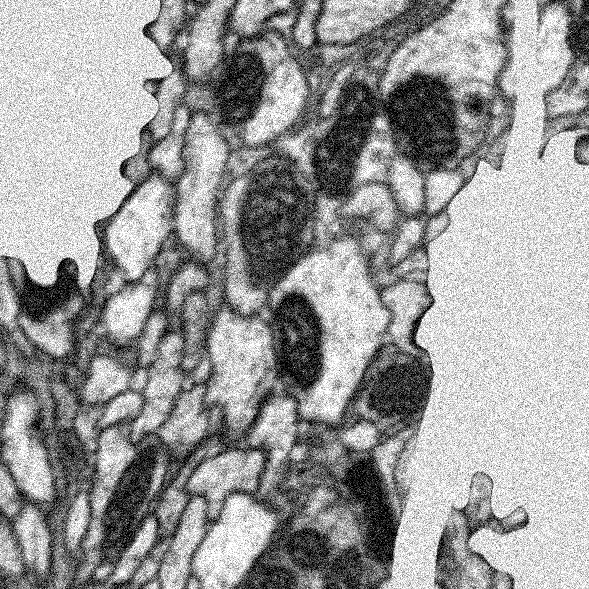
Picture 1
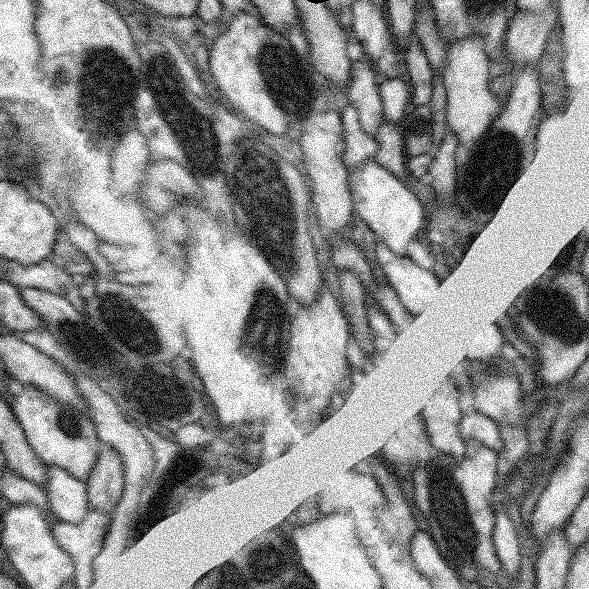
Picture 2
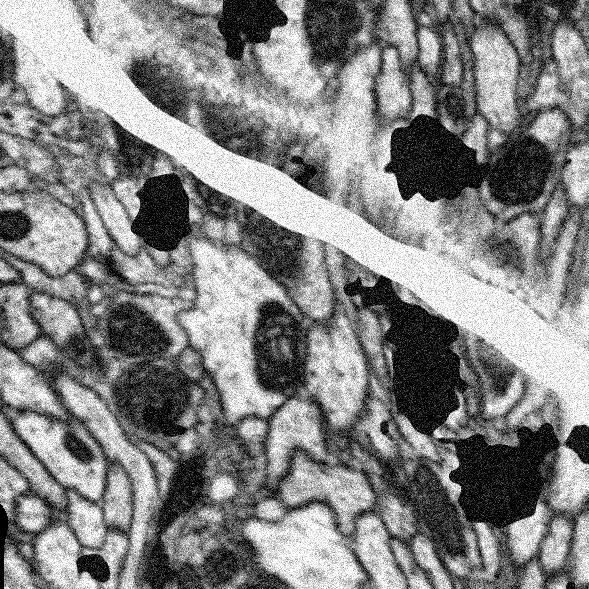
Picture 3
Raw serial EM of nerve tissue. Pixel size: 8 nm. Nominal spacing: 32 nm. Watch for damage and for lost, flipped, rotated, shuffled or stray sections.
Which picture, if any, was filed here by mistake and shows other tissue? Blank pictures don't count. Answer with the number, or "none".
none

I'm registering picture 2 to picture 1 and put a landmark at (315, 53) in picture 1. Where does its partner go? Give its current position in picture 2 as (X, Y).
(198, 28)

